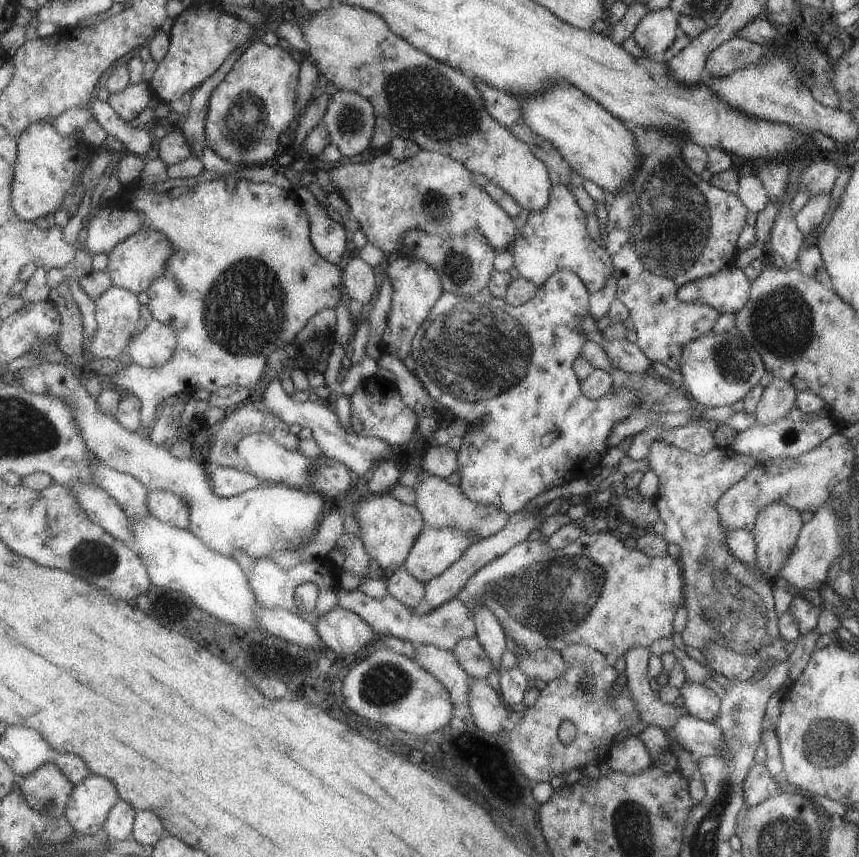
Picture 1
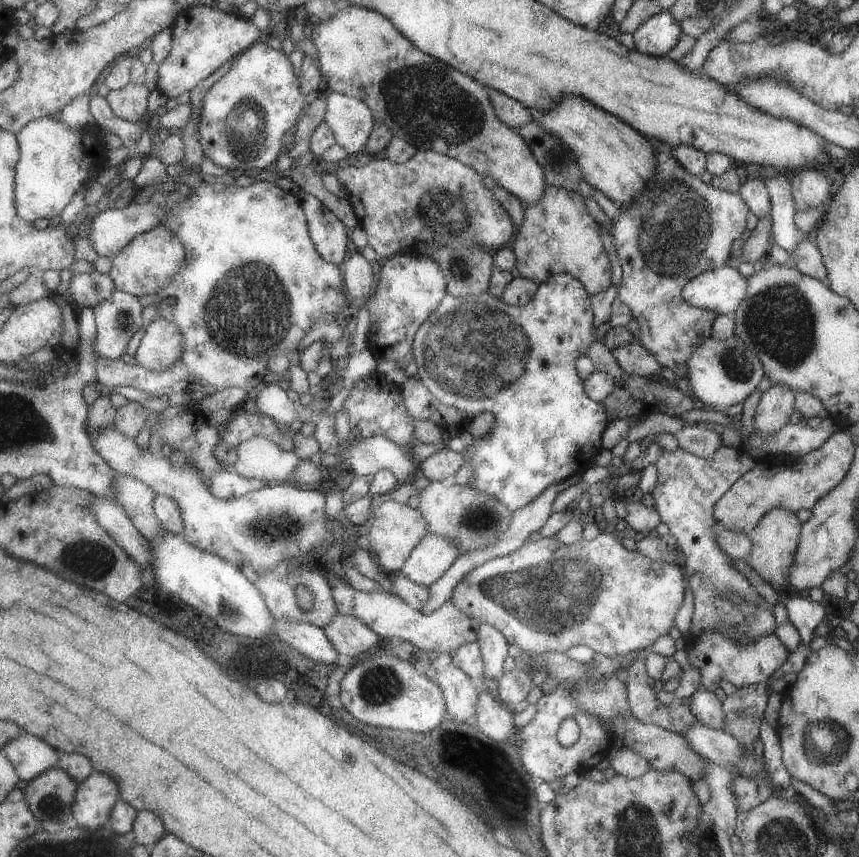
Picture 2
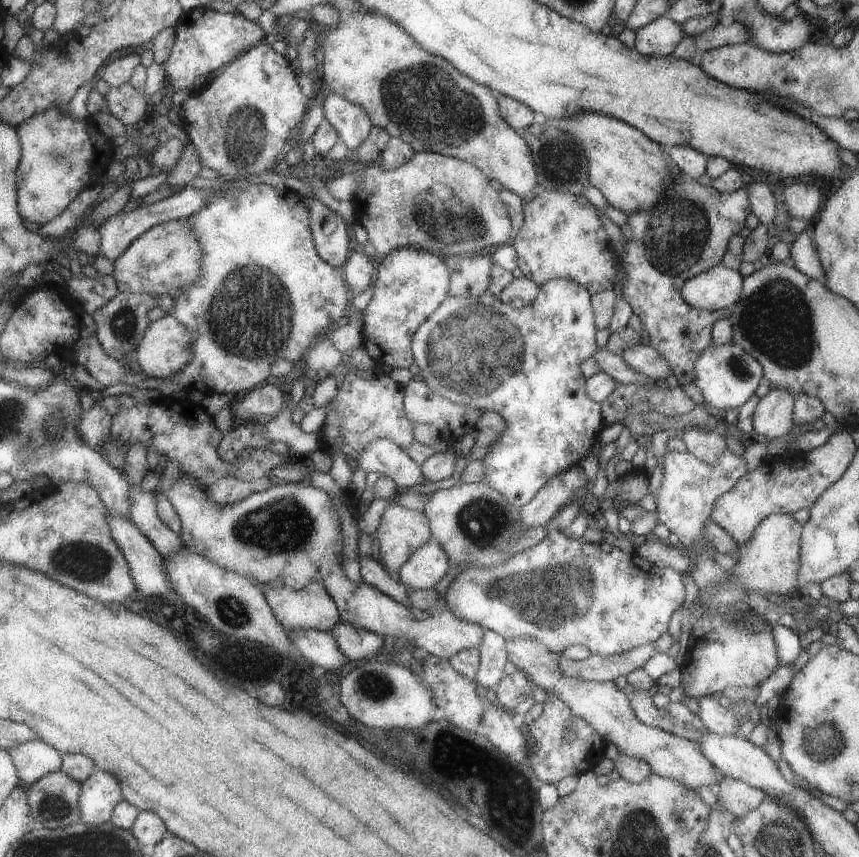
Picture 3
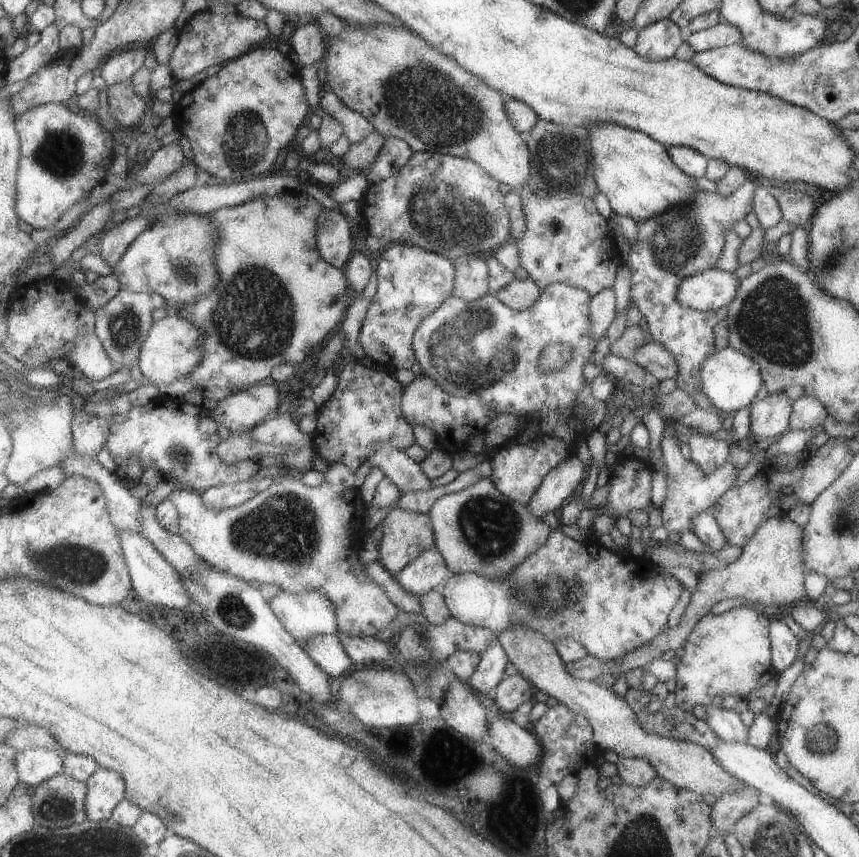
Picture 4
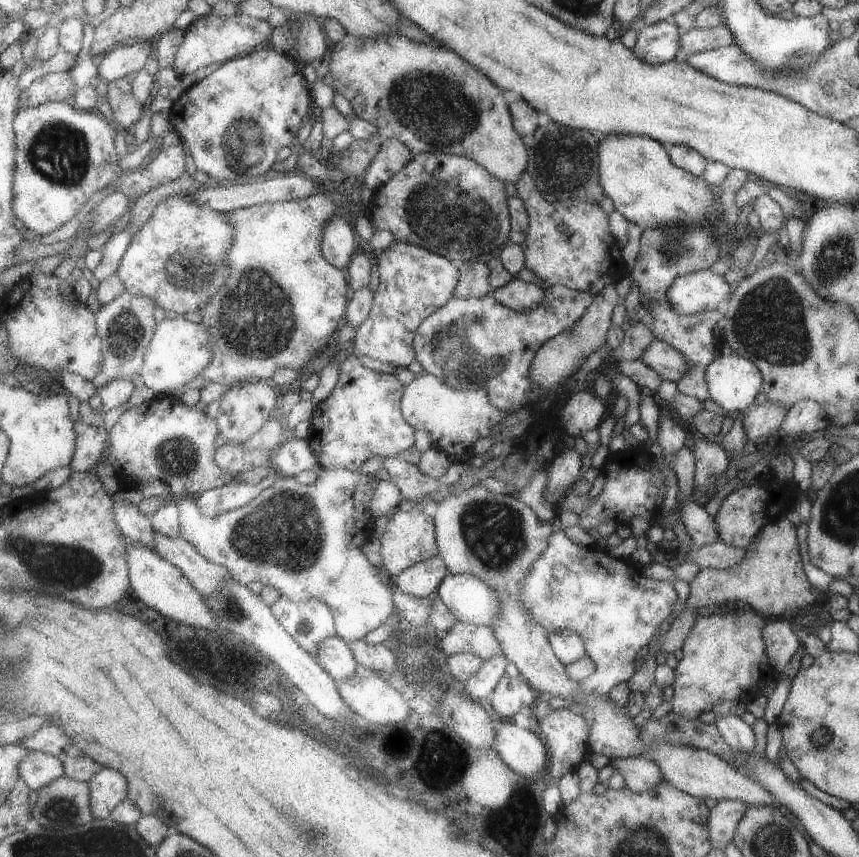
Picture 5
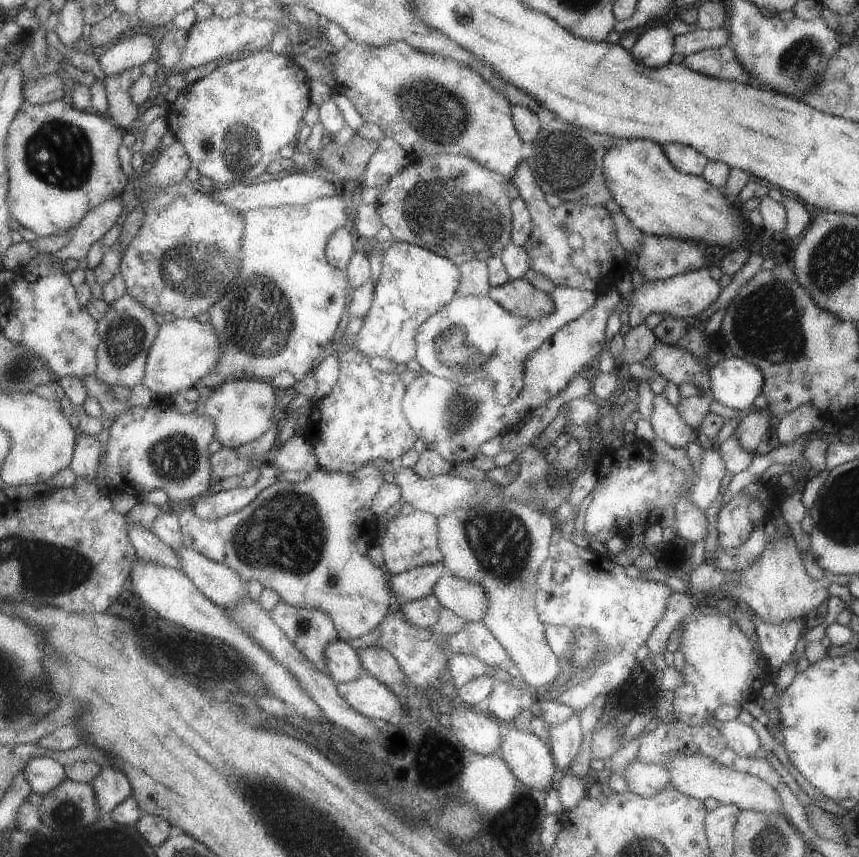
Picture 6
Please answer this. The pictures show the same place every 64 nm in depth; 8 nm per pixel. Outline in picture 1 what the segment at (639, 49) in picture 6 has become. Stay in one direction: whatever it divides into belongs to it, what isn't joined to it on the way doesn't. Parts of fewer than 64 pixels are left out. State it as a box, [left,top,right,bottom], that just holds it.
[630,6,678,57]

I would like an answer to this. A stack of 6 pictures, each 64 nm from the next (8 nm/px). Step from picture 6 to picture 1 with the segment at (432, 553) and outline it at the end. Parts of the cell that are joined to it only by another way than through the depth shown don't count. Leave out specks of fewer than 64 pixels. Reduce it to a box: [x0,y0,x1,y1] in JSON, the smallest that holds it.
[355,494,425,570]

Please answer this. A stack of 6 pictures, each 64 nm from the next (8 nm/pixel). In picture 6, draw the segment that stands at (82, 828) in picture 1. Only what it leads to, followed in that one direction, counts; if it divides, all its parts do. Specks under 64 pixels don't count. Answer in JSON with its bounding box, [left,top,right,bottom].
[91,767,133,816]

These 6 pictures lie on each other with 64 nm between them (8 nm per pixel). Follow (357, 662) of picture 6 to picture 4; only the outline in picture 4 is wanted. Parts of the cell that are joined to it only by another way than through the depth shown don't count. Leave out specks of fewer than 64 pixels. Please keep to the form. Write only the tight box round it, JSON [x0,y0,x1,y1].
[303,633,356,682]

